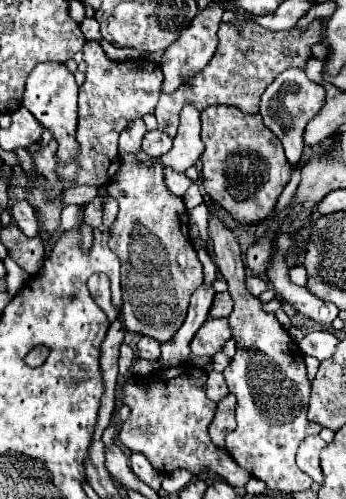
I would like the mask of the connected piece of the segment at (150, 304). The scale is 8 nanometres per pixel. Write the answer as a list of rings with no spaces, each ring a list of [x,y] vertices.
[[[136,154],[120,156],[120,170],[108,184],[108,194],[118,200],[120,212],[110,228],[110,250],[122,264],[122,320],[128,332],[168,342],[186,318],[192,292],[204,280],[188,234],[188,212],[184,200],[164,186],[160,162],[141,164]]]

